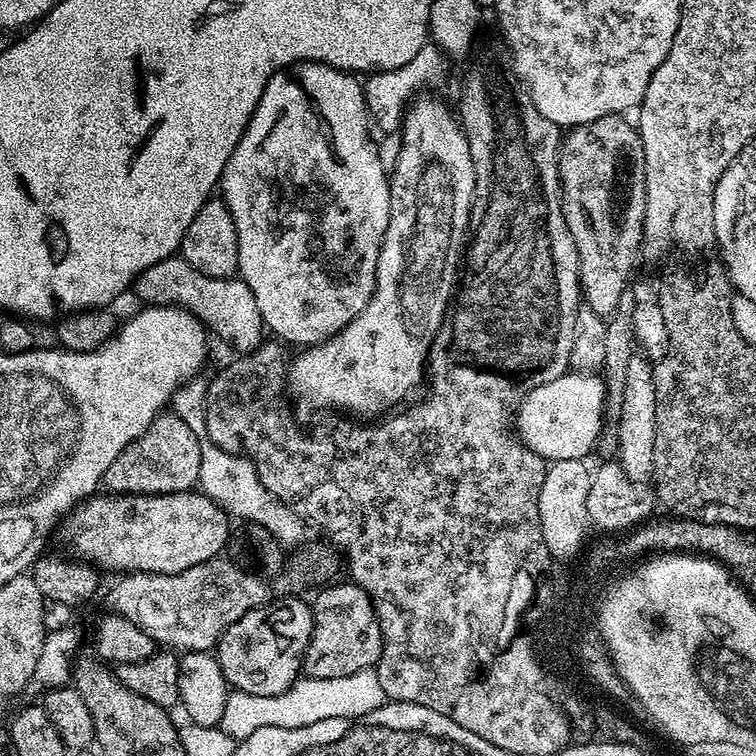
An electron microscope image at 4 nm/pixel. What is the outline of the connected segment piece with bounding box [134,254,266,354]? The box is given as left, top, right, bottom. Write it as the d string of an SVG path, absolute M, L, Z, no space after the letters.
M177 254L167 256L162 262L154 262L154 266L150 266L146 270L142 270L134 281L134 292L136 288L136 296L144 306L179 306L191 312L209 333L221 336L226 343L232 348L237 348L237 353L252 352L265 339L266 329L264 319L260 316L260 311L256 305L254 294L250 290L250 286L246 286L246 282L239 278L225 278L223 276L207 276L198 270L194 270L194 266L190 266L190 262L186 262L184 257Z

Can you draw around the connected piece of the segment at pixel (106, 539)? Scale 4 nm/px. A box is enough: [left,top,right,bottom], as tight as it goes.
[58,490,230,576]

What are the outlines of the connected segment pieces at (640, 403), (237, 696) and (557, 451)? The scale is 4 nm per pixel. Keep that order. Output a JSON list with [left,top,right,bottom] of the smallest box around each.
[[616,354,656,482],[219,668,386,742],[514,370,606,462]]

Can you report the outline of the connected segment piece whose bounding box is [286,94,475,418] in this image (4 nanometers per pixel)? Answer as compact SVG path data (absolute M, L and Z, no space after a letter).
M424 94L412 100L410 107L404 115L401 153L398 154L396 167L391 170L388 181L388 189L390 190L390 218L388 219L386 234L384 235L384 241L378 254L376 288L372 291L370 302L362 310L362 314L358 314L337 336L331 336L330 339L323 340L321 344L305 347L303 350L297 351L300 353L296 357L291 357L288 366L286 388L290 393L291 399L294 401L295 407L297 409L300 407L304 412L320 412L323 408L337 408L340 414L347 414L352 418L380 418L385 414L391 413L397 406L403 405L409 399L407 396L419 384L421 387L425 383L428 351L432 349L432 343L438 334L438 330L444 325L444 318L450 311L450 301L453 299L454 289L458 284L458 269L462 264L462 253L465 251L466 237L470 232L468 218L470 219L473 215L472 199L475 194L475 168L472 155L470 154L468 137L459 119L454 115L453 109L451 112L442 101L435 100L430 95L432 94Z

